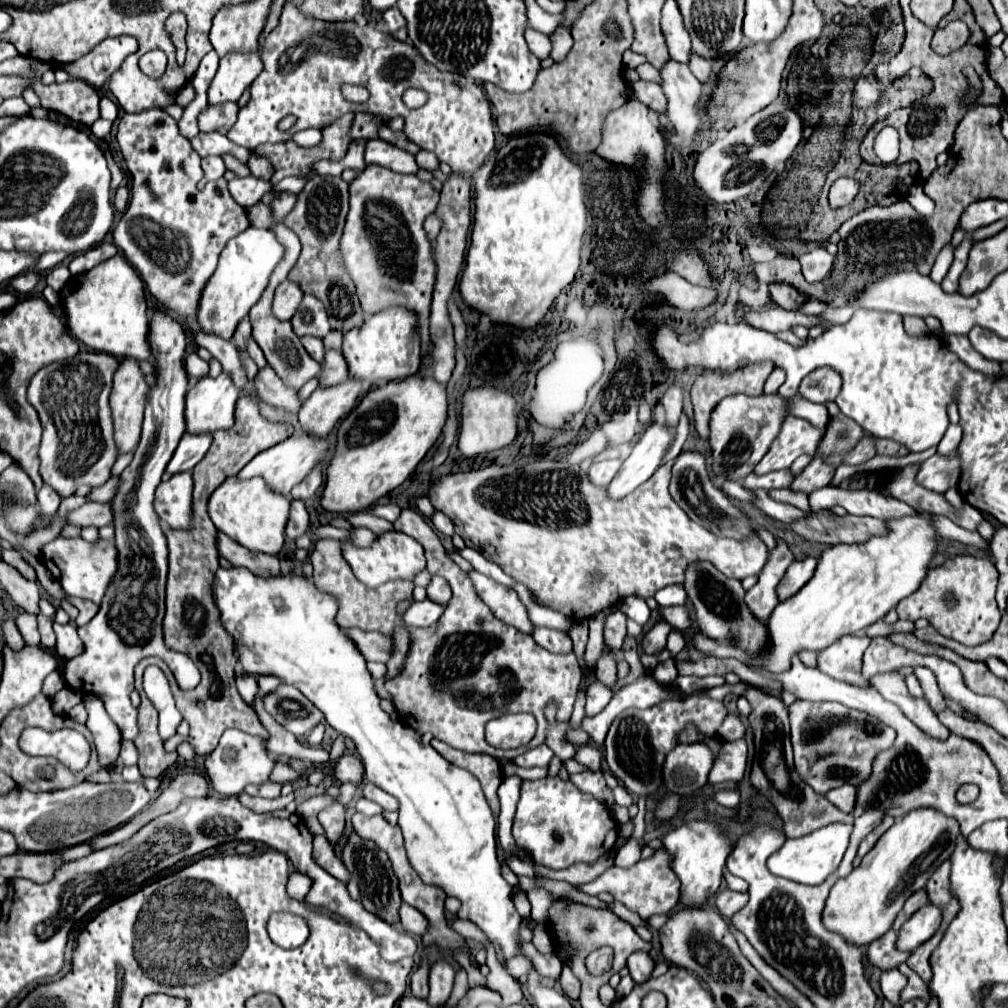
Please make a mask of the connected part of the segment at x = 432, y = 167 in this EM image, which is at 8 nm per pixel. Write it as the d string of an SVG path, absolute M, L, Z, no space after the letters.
M421 150L415 158L417 158L417 164L419 164L421 170L427 170L427 172L435 172L435 170L439 170L439 160L437 160L437 156L435 156L433 152L425 152L425 150Z

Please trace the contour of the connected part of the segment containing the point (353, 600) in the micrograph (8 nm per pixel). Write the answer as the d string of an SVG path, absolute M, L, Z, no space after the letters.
M319 540L315 544L315 550L309 556L313 564L313 582L319 590L329 592L339 598L339 614L337 624L361 628L361 630L375 630L375 632L393 632L395 624L403 624L397 616L397 602L403 598L411 598L414 585L407 580L393 580L381 588L369 590L365 588L353 574L351 566L343 558L343 540Z

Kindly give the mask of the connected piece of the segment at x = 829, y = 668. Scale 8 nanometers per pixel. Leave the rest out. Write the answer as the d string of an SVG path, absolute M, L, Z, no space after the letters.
M865 634L841 638L819 654L819 670L835 680L843 680L859 688L869 688L869 680L861 676L861 658L869 642L871 638L867 638Z

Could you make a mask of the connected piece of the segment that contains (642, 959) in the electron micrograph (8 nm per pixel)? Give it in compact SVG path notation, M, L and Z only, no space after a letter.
M633 952L627 960L627 968L629 968L629 974L633 978L635 984L643 984L651 978L651 972L653 972L653 960L649 954L645 952Z

